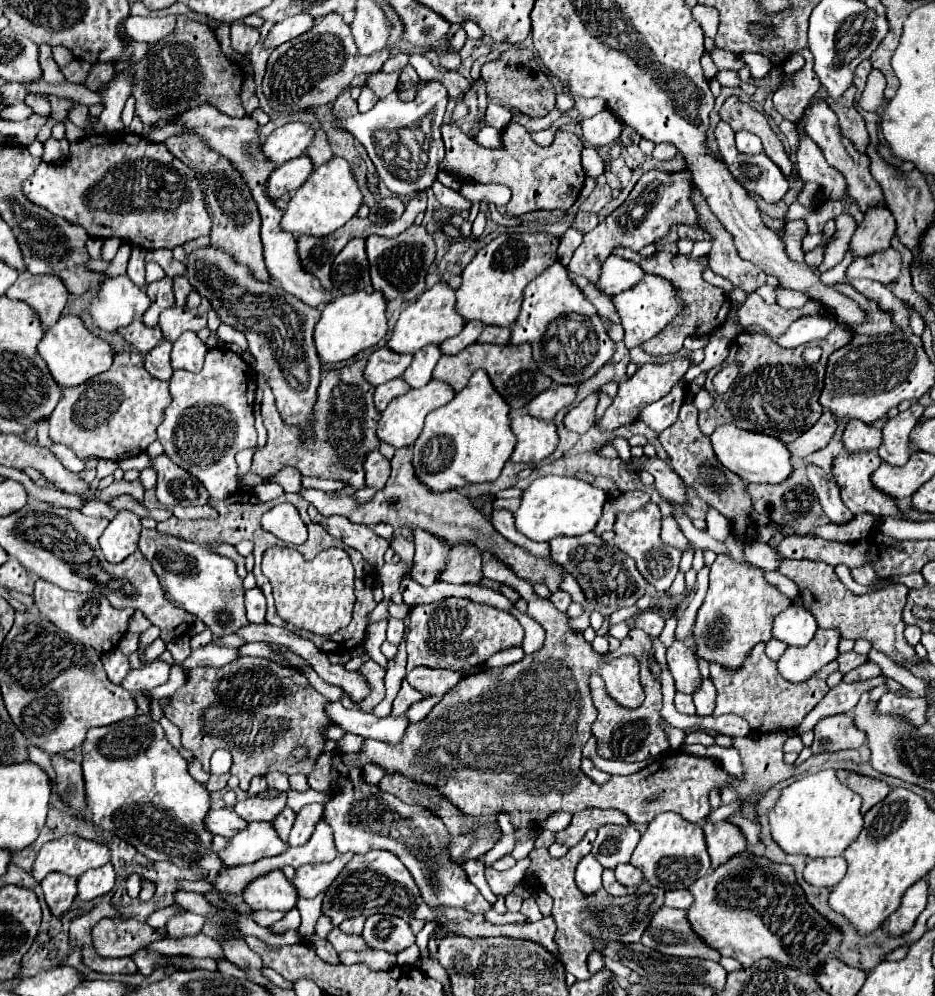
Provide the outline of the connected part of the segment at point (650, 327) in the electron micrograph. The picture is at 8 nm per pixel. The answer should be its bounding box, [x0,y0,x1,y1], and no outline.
[612,274,684,350]

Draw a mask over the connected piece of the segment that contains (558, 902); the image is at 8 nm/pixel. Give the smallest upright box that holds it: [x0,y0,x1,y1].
[524,830,664,980]

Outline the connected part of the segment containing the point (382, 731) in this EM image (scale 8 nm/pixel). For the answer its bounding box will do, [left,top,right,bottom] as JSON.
[326,702,410,744]

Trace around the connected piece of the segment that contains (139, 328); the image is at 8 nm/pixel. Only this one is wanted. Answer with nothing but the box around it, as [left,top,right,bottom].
[118,322,162,354]

